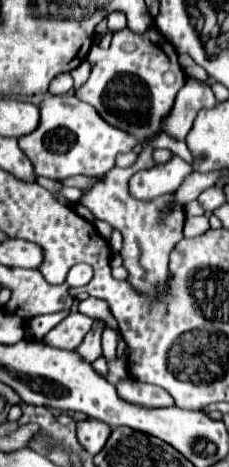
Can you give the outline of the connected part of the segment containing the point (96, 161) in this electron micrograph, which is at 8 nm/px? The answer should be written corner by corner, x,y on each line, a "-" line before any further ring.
74,95
46,97
38,109
40,125
36,133
28,133
18,139
20,149
28,159
32,159
32,167
38,175
50,179
66,179
72,175
100,177
114,167
118,153
128,153
140,143
128,133
108,125
92,105
76,99

